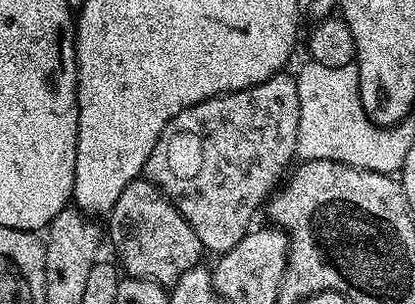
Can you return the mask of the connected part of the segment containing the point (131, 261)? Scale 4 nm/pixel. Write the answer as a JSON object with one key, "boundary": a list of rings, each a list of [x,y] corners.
{"boundary":[[[145,176],[135,177],[120,191],[120,199],[108,214],[108,241],[114,244],[117,264],[129,276],[173,287],[193,265],[203,260],[204,250],[196,231],[182,218],[180,211]]]}

